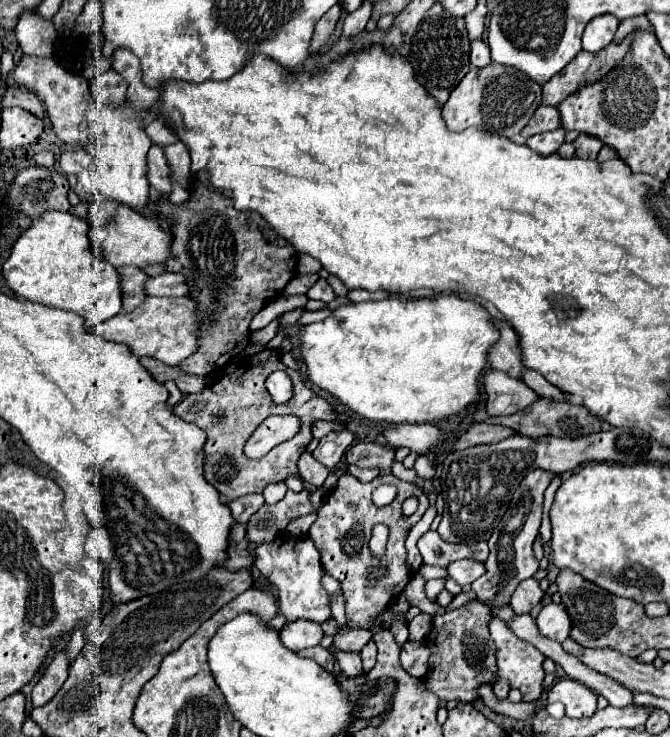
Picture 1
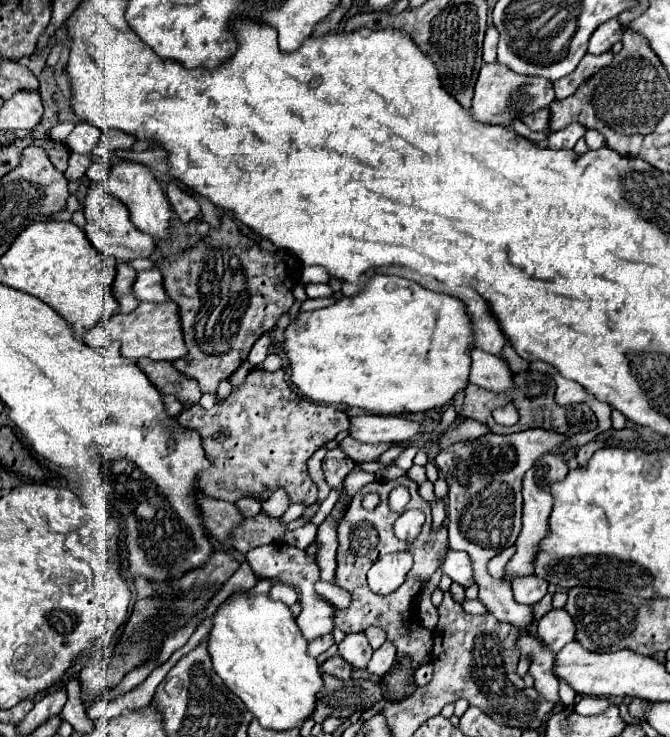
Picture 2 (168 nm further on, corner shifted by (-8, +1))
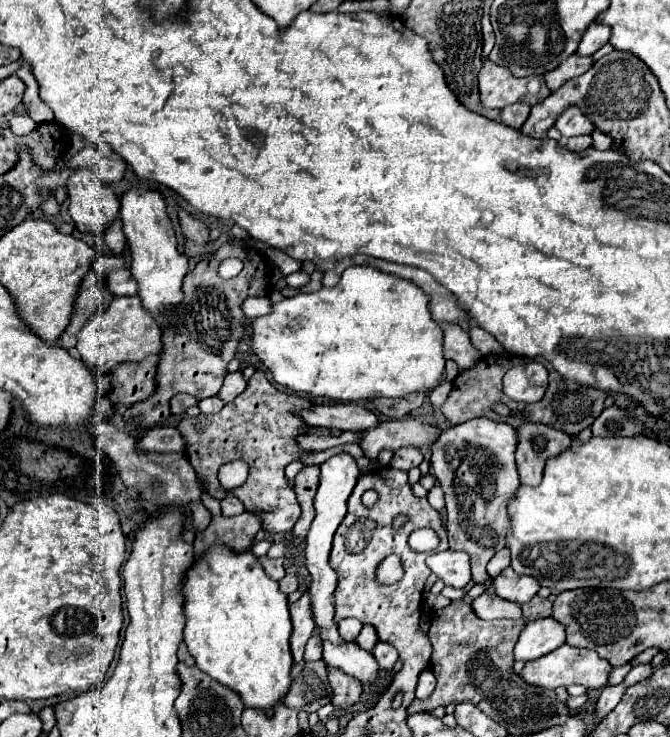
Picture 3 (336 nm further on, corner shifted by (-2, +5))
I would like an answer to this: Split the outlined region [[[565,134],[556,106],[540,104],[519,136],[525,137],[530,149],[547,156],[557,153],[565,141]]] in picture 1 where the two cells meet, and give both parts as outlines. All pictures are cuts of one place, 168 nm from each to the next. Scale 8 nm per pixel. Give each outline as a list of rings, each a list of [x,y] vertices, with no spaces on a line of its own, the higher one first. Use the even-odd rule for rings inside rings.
[[[540,104],[519,136],[528,140],[534,135],[555,131],[559,128],[561,128],[561,119],[556,106]]]
[[[559,128],[555,131],[534,135],[526,141],[530,149],[541,155],[552,155],[557,153],[565,141],[566,130]]]

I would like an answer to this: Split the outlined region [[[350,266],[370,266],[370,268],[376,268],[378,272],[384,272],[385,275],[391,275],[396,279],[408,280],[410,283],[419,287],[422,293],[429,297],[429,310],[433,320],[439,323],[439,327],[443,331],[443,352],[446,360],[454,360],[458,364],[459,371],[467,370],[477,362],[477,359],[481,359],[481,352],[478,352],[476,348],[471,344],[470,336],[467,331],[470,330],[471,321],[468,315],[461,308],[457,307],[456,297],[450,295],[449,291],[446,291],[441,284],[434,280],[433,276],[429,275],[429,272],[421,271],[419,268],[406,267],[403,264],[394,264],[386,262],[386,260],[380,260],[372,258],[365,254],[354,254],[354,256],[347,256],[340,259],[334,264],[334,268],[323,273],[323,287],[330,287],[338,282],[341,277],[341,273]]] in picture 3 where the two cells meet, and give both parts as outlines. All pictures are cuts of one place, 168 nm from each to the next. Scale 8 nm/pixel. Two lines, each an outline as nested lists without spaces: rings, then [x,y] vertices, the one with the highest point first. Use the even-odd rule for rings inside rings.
[[[354,254],[354,256],[347,256],[345,258],[340,259],[334,264],[334,268],[328,270],[323,273],[323,287],[330,287],[335,285],[338,282],[338,279],[341,277],[341,273],[349,268],[350,266],[370,266],[370,268],[376,268],[378,272],[384,272],[385,275],[391,275],[396,279],[408,280],[410,283],[415,284],[415,286],[419,287],[422,293],[426,294],[429,297],[429,310],[430,315],[433,320],[436,322],[458,322],[464,330],[469,331],[471,321],[468,318],[468,315],[464,311],[461,311],[461,308],[457,307],[456,297],[450,295],[449,291],[446,291],[441,284],[437,283],[437,280],[434,280],[433,276],[429,275],[429,272],[421,271],[419,268],[414,267],[406,267],[403,264],[394,264],[390,262],[386,262],[386,260],[380,260],[377,258],[372,258],[371,256],[367,256],[365,254]]]
[[[439,322],[443,331],[443,352],[446,360],[454,360],[459,371],[467,370],[481,359],[481,352],[471,344],[470,336],[458,322]]]

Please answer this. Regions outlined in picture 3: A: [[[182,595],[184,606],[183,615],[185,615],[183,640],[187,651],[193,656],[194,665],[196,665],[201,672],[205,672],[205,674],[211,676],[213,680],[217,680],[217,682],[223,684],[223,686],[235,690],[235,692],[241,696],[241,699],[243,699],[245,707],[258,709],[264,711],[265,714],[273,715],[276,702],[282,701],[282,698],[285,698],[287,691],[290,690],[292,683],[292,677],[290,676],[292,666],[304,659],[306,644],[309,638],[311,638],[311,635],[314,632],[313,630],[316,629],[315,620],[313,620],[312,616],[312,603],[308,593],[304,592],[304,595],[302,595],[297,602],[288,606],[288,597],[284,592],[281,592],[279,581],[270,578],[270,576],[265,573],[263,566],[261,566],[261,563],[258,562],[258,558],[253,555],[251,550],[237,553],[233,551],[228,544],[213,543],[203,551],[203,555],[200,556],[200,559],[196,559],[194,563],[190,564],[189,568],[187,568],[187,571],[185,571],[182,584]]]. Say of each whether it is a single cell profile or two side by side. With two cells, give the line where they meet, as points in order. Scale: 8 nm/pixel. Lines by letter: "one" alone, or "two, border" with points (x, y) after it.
A: two, border (288, 606), (291, 623), (288, 643), (294, 663)

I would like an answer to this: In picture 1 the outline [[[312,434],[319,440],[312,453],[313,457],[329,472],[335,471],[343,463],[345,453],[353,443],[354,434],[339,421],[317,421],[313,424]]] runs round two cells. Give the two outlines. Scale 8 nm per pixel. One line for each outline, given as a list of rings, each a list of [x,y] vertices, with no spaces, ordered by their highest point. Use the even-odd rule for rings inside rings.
[[[317,421],[315,424],[313,424],[312,427],[312,434],[315,439],[323,439],[323,437],[326,437],[328,433],[331,432],[339,432],[340,430],[343,430],[345,427],[344,424],[340,424],[339,421],[336,422],[329,422],[329,421]]]
[[[347,428],[339,432],[328,433],[326,437],[320,439],[313,457],[323,464],[329,472],[335,471],[337,466],[341,465],[344,460],[345,453],[353,443],[354,434]]]

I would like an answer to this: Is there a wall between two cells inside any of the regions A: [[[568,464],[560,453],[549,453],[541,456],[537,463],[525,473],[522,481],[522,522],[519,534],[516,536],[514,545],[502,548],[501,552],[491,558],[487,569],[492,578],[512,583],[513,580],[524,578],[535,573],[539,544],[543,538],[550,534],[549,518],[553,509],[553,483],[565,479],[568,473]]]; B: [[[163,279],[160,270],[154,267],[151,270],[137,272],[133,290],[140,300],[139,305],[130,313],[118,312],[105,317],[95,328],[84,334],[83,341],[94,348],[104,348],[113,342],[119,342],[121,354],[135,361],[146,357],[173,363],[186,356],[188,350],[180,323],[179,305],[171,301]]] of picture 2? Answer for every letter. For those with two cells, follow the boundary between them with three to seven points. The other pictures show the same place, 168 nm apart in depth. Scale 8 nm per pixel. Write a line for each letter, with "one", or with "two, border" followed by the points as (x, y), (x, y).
A: two, border (514, 545), (512, 556), (505, 564), (501, 579)
B: two, border (170, 301), (155, 301), (140, 302)

